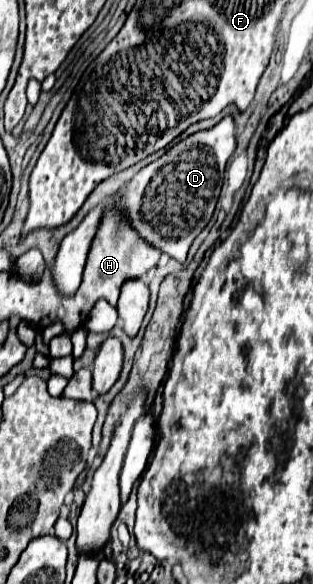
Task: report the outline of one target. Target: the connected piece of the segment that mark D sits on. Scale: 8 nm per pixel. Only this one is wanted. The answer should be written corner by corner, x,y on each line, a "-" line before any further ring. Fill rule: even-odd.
226,115
220,123
206,131
198,131
184,141
170,147
160,159
142,167
130,183
120,191
122,205
136,231
158,245
164,253
184,263
186,253
196,239
196,235
206,227
214,213
214,195
218,199
222,189
222,175
228,157
236,149
236,129
234,117
-
214,157
214,159
210,159
-
152,183
152,197
148,197
148,187

